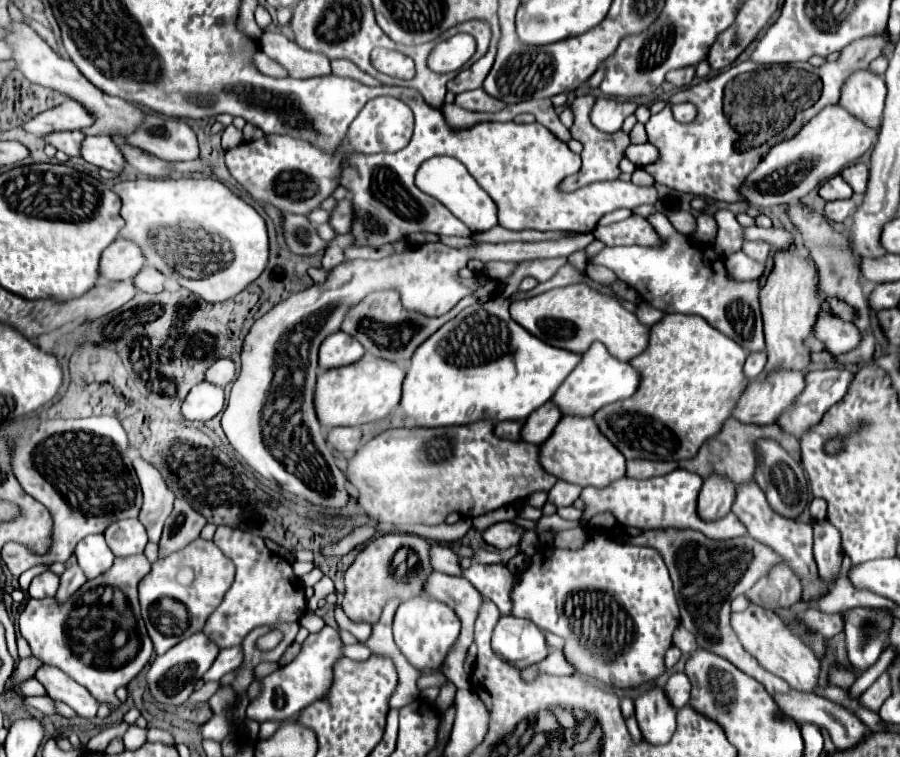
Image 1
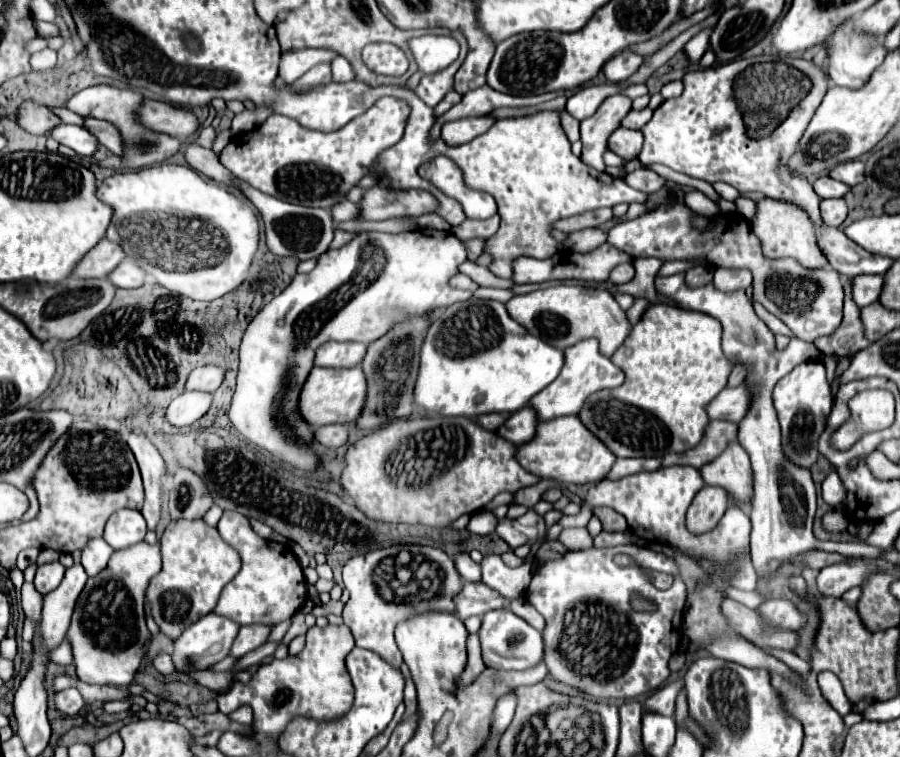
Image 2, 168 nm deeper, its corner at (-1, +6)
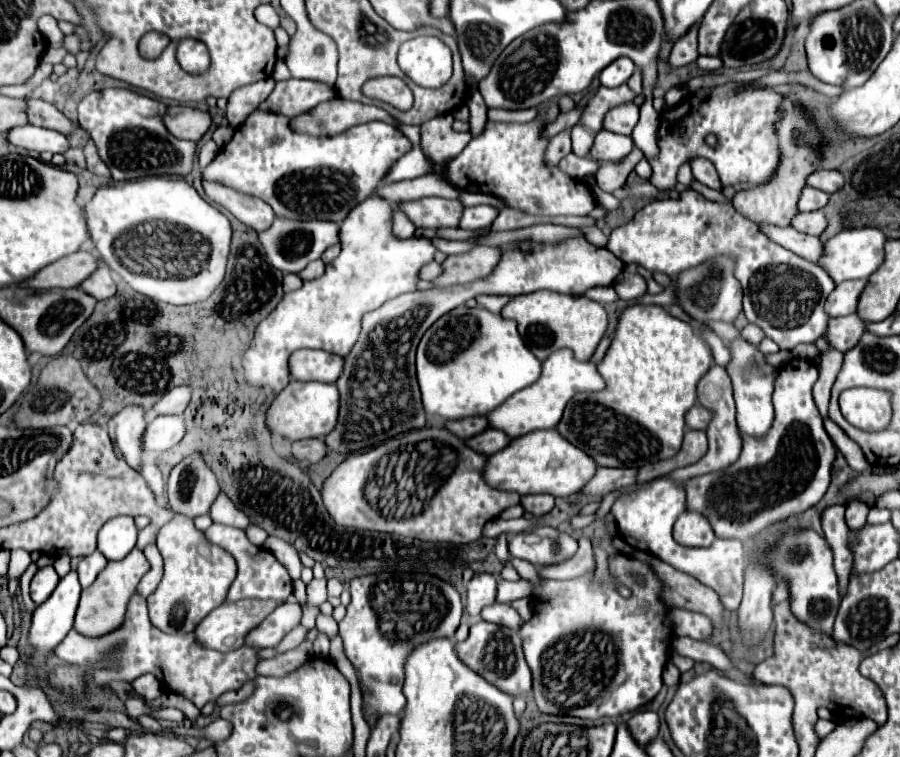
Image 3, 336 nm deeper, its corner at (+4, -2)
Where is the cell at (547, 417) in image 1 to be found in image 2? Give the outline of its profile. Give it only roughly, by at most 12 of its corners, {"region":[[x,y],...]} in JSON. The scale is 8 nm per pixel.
{"region":[[531,407],[513,413],[497,435],[521,445],[531,441],[537,417]]}

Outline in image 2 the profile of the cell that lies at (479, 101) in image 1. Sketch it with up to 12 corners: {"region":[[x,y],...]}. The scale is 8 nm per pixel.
{"region":[[489,85],[473,89],[435,119],[431,137],[441,125],[487,115],[499,107],[533,107],[557,93],[513,97]]}

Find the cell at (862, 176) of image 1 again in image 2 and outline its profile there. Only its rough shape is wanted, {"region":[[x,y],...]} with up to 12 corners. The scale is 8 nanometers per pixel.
{"region":[[845,161],[829,177],[853,187],[865,179],[861,161]]}

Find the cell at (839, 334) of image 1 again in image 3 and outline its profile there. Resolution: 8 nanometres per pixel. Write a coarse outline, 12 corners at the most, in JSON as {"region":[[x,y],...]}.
{"region":[[694,189],[612,231],[624,263],[676,277],[734,261],[746,319],[790,351],[836,287],[730,203]]}

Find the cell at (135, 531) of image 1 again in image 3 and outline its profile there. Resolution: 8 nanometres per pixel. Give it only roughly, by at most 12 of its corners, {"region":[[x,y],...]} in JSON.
{"region":[[132,517],[110,519],[98,533],[98,551],[124,559],[136,545]]}

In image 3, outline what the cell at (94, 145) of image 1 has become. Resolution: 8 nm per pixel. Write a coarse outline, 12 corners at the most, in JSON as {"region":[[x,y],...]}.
{"region":[[16,127],[8,141],[28,151],[66,153],[66,135],[34,127]]}

